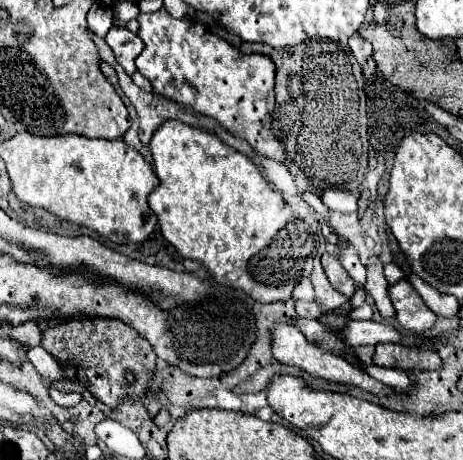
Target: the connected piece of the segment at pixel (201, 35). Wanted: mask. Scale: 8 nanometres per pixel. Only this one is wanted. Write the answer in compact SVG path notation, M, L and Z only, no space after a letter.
M166 9L142 13L138 23L138 35L146 47L136 59L136 67L152 83L154 93L172 99L194 113L214 117L234 137L246 139L262 157L286 165L302 193L312 191L312 181L286 157L284 145L272 133L274 63L268 55L244 55L228 41L206 31L200 23L174 19Z

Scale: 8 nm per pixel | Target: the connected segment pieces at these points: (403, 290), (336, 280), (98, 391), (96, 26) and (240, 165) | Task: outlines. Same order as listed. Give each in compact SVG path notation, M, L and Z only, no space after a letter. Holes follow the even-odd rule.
M400 279L396 285L392 285L388 293L402 329L410 333L424 333L436 323L436 313L428 311L420 295L416 295L416 289L406 279Z
M324 253L324 255L322 255L322 267L324 267L330 283L332 283L340 293L344 293L346 297L352 297L352 295L354 295L356 285L354 285L354 281L352 281L352 277L344 271L344 267L336 261L334 255Z
M72 319L58 323L42 333L42 347L60 363L74 365L78 369L78 381L108 407L116 407L126 395L142 397L144 385L148 385L154 375L156 355L152 353L150 343L132 327L126 327L116 319ZM128 373L134 375L134 385L128 385Z
M94 3L92 9L88 11L88 27L92 33L96 33L102 39L110 31L112 21L114 21L114 13L108 7L104 7L102 3Z
M168 121L154 131L150 151L154 157L152 167L160 179L160 187L150 193L148 203L158 215L164 239L172 243L184 259L196 259L206 265L218 283L242 289L260 303L288 301L298 279L310 277L312 273L314 253L318 249L318 241L322 239L320 221L294 217L292 207L282 199L280 193L274 193L252 159L228 147L212 131L190 127L182 121Z

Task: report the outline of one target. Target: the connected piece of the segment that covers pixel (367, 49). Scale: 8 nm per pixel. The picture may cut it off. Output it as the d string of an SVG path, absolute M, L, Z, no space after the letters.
M356 33L356 35L350 37L350 51L358 59L358 63L364 67L366 65L366 59L372 55L372 45L362 35Z

